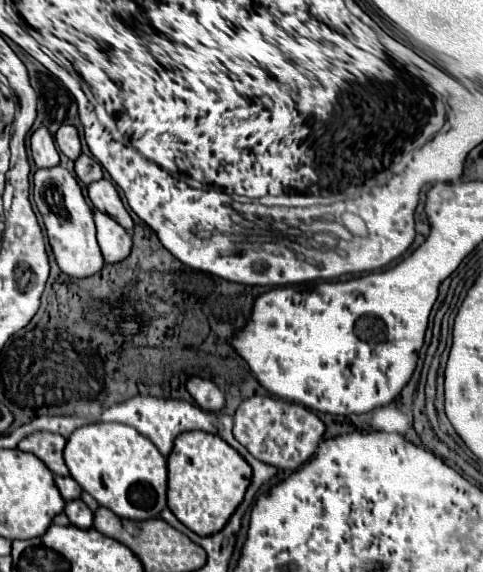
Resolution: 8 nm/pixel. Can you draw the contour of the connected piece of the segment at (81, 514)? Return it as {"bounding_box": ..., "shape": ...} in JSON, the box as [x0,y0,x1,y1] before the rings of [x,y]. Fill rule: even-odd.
{"bounding_box":[65,500,93,528],"shape":[[[73,500],[67,502],[65,506],[65,514],[71,520],[71,524],[75,524],[77,528],[91,528],[93,526],[93,512],[85,506],[83,500]]]}

